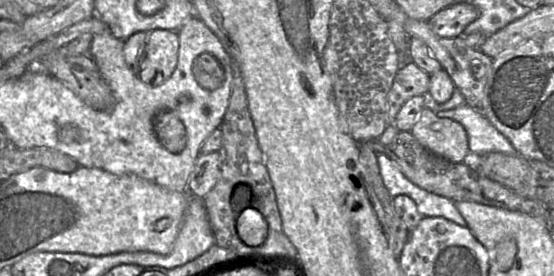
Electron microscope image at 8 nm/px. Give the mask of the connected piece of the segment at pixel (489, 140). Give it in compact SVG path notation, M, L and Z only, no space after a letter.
M455 88L444 110L438 111L439 118L447 118L461 124L468 137L469 151L473 155L500 152L517 155L511 142L501 134L486 116L465 104L462 93Z

